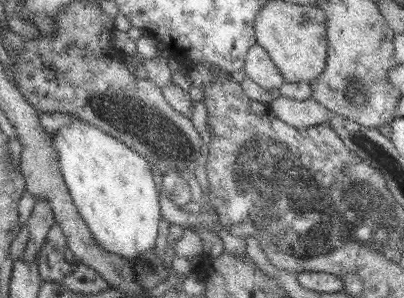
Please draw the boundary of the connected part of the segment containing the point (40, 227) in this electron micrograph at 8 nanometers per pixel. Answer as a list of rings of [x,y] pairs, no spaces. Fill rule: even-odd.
[[[37,201],[32,209],[32,215],[27,222],[30,238],[22,257],[23,261],[27,263],[36,263],[36,254],[40,250],[42,244],[44,244],[46,234],[50,232],[52,224],[55,224],[52,205],[48,202]]]

